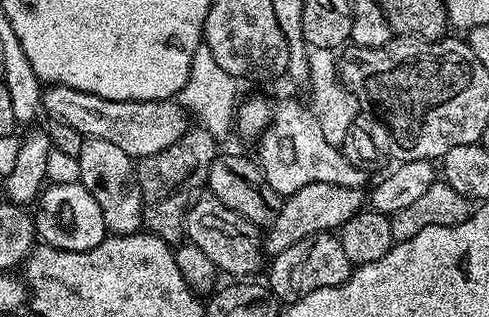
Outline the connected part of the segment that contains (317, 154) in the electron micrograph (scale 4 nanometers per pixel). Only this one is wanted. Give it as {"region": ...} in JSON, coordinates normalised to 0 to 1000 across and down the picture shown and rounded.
{"region":[[[605,312],[562,328],[554,385],[528,429],[528,451],[532,451],[530,511],[538,536],[552,546],[556,593],[577,621],[609,609],[609,596],[618,596],[618,584],[628,577],[742,593],[744,574],[757,562],[755,543],[708,508],[697,467],[667,445],[656,401],[650,397],[650,369],[640,356],[636,334],[622,328],[620,338]]]}

